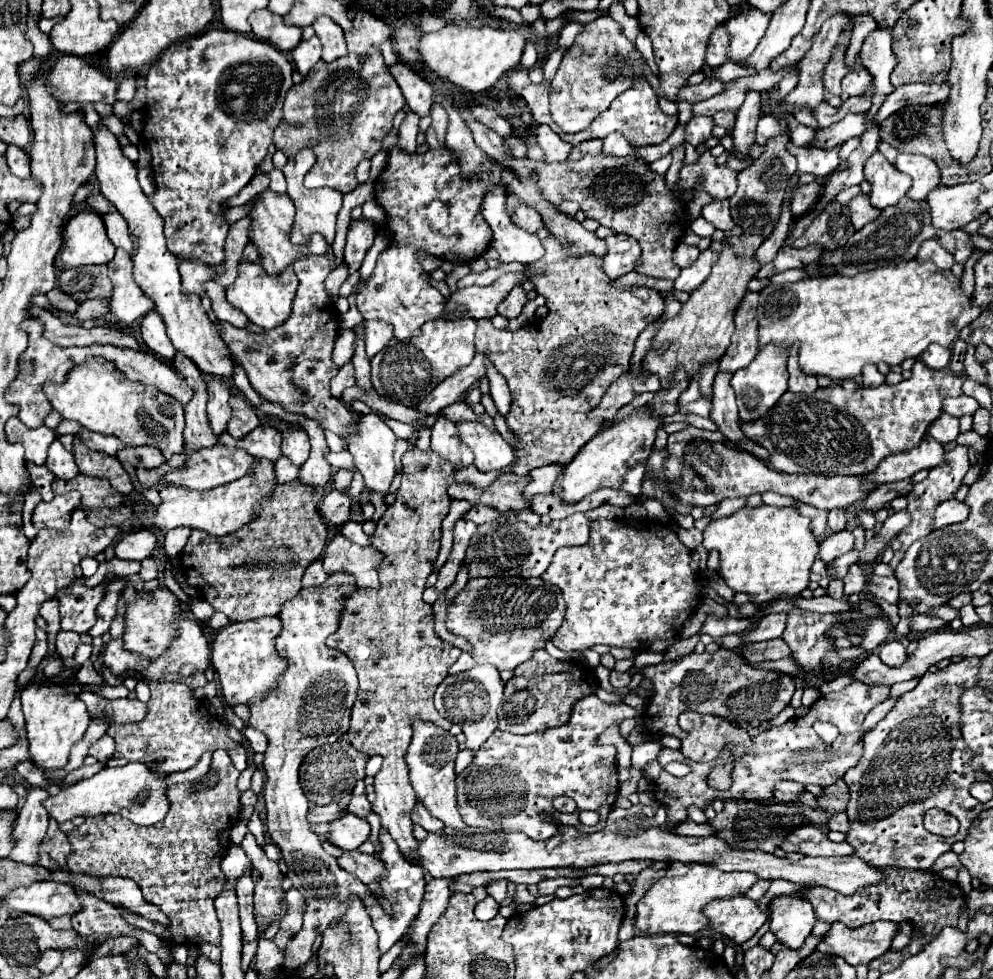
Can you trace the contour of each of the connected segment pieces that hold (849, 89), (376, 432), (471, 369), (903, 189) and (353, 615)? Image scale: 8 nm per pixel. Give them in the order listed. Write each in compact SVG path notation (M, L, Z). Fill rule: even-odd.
M858 68L858 70L852 70L844 76L842 80L842 90L848 94L848 96L856 96L856 94L864 94L864 90L868 88L868 84L872 82L872 78L868 78L868 72L864 68Z
M376 414L360 416L360 420L356 422L356 432L346 438L346 450L352 454L354 466L360 470L366 486L372 492L378 492L378 494L390 492L390 484L392 484L392 478L396 474L396 464L394 464L396 440L398 440L398 436Z
M476 352L474 360L468 366L460 368L456 374L452 374L452 378L446 378L444 382L440 382L416 408L426 414L438 414L442 408L458 402L458 398L474 382L486 376L486 360L488 360L486 352Z
M874 152L868 158L864 164L864 176L872 184L870 204L880 210L894 206L902 196L906 196L910 186L910 178L900 174L880 152Z
M414 446L402 456L402 484L398 488L398 498L392 506L388 506L384 516L378 520L376 532L370 538L372 546L386 554L384 562L380 564L382 588L380 590L356 590L356 594L350 594L348 598L344 598L340 626L326 640L328 646L344 652L352 660L352 664L358 672L360 688L358 688L358 696L356 696L354 708L352 708L348 740L356 750L360 750L368 756L380 754L384 758L380 772L374 776L376 800L372 802L372 810L380 816L382 828L388 830L392 840L398 844L400 852L412 864L420 864L420 862L416 862L416 856L414 856L418 840L412 834L414 822L410 818L410 814L416 806L416 794L412 790L412 784L408 778L408 764L406 764L406 750L412 742L412 718L432 722L434 726L440 726L444 730L448 730L452 726L452 722L442 718L438 714L438 710L434 708L434 692L436 692L438 684L448 676L448 668L460 656L460 648L454 648L434 636L432 606L422 600L422 594L426 590L426 578L430 576L432 566L438 558L438 550L440 550L440 536L442 536L440 524L450 508L450 496L446 494L446 488L450 482L452 482L452 466L444 458L434 454L432 450L422 452Z

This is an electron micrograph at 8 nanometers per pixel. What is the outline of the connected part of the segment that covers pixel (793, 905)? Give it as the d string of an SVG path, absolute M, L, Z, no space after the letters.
M802 894L778 896L770 902L770 906L770 932L774 932L778 942L784 946L792 950L800 948L818 920L814 906L802 898Z

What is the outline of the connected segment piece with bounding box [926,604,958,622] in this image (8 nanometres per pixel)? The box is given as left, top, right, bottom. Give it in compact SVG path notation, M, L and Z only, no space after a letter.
M946 604L946 606L940 606L940 608L936 608L936 610L928 610L926 614L928 614L928 616L938 616L938 618L942 618L944 622L952 622L954 618L958 618L958 610L950 608L948 604Z

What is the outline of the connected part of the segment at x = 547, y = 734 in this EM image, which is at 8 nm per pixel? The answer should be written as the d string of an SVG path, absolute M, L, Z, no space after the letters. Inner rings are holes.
M592 694L580 698L572 706L570 720L564 726L526 736L494 730L470 766L456 778L462 820L468 826L482 826L488 830L524 832L534 840L548 840L558 830L554 824L540 824L540 812L548 812L562 826L576 826L578 830L590 832L602 830L618 796L618 770L616 746L596 746L596 738L608 726L618 726L624 718L636 716L640 716L640 712L632 706L608 704ZM558 796L572 798L578 810L572 814L554 810L552 802ZM582 810L596 810L600 822L592 828L582 826L578 822Z

